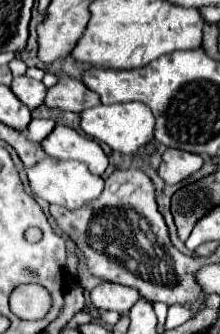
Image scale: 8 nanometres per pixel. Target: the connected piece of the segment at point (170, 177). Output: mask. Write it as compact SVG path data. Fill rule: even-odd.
M166 148L162 154L162 164L158 168L158 174L164 178L166 184L178 184L198 172L204 166L204 158L192 152Z

